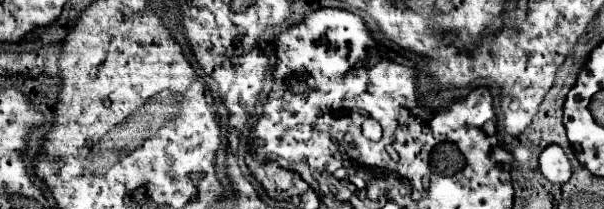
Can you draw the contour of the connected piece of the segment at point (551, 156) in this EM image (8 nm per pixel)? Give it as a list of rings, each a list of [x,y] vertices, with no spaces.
[[[551,144],[551,146],[547,146],[547,148],[541,152],[539,166],[541,166],[543,176],[545,176],[549,182],[563,184],[563,182],[567,182],[567,180],[571,178],[571,164],[569,164],[563,148],[557,146],[557,144]]]

